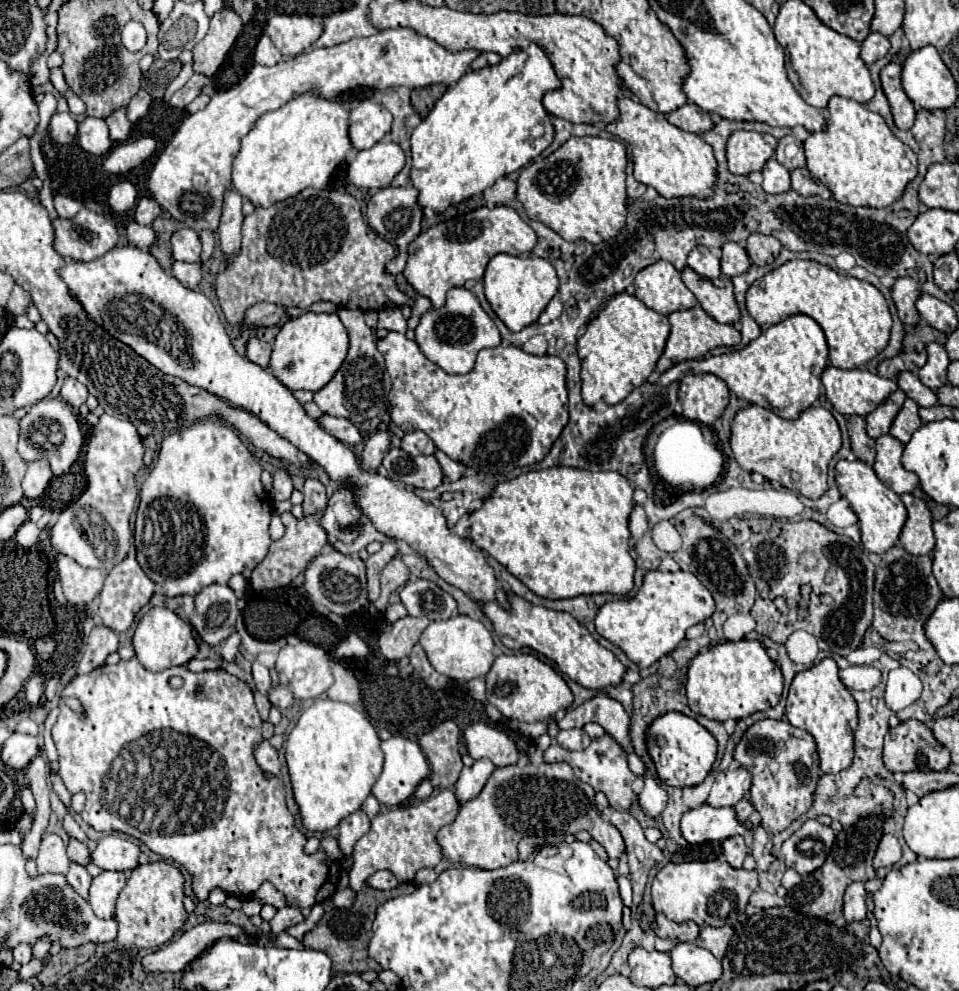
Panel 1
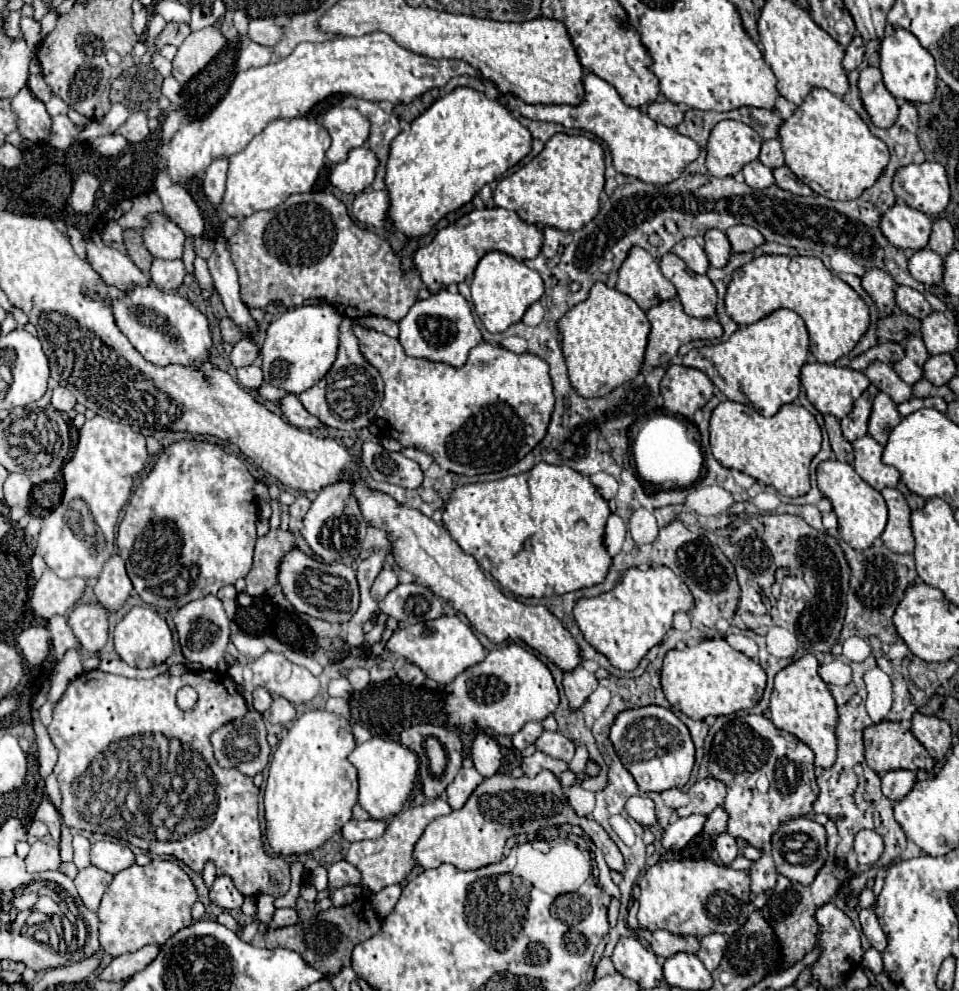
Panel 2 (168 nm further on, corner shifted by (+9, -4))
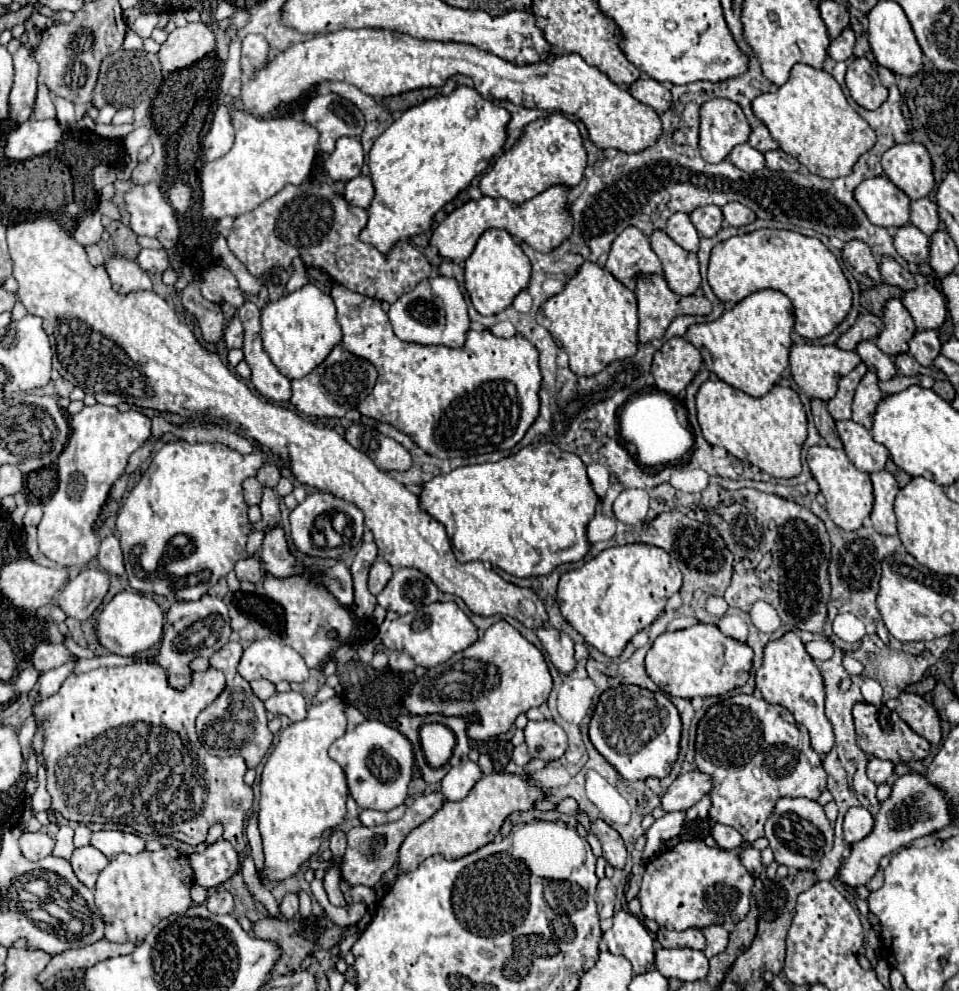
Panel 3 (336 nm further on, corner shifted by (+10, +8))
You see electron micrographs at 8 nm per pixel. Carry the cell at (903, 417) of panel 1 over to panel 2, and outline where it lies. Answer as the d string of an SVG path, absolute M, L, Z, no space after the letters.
M880 392L874 398L872 414L870 414L870 424L868 424L868 434L882 446L888 442L888 434L892 428L900 424L900 414L898 414L898 404L884 392Z

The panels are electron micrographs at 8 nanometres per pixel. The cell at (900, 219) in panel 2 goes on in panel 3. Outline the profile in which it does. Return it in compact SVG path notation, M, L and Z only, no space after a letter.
M875 176L875 178L867 178L863 180L855 192L853 198L857 200L857 204L863 208L863 212L867 214L869 222L875 226L883 226L883 228L899 228L901 224L909 224L909 198L887 178L887 176Z

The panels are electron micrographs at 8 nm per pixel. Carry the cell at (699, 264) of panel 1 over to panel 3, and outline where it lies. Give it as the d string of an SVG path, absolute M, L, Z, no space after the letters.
M677 212L667 220L665 232L679 244L683 246L687 252L697 252L699 248L699 234L693 228L693 222L689 220L689 216L685 212Z

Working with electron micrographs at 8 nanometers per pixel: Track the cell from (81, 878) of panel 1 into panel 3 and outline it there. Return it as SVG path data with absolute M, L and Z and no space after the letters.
M61 826L59 832L57 832L57 838L55 838L53 856L69 860L73 850L75 850L75 846L73 846L73 828L71 826Z

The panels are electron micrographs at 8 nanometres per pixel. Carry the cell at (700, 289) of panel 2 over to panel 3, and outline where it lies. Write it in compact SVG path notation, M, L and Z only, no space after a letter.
M653 230L651 248L663 264L663 276L669 288L681 296L691 296L701 286L697 254L683 250L663 230Z

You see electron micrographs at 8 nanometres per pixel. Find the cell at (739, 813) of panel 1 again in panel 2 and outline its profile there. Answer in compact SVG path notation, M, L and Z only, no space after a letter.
M716 808L716 810L708 816L704 832L708 832L710 836L718 836L718 834L722 834L722 832L726 832L726 830L728 830L728 814L726 814L724 808Z

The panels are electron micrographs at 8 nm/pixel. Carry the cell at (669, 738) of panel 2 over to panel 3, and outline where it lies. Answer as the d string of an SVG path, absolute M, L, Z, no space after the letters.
M621 684L605 690L589 722L589 740L595 750L625 780L665 778L677 760L681 740L681 718L663 692L651 692L635 684Z

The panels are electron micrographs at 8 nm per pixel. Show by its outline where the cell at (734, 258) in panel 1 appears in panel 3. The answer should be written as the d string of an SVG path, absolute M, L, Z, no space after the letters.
M699 206L689 214L689 218L691 218L693 226L697 228L697 232L707 238L717 234L717 230L721 228L721 222L723 222L723 214L721 214L719 206Z

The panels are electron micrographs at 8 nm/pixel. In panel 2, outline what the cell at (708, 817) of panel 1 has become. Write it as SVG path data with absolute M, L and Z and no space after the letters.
M692 814L688 818L678 818L664 830L662 846L666 850L682 850L694 836L698 836L704 830L706 816L704 814Z

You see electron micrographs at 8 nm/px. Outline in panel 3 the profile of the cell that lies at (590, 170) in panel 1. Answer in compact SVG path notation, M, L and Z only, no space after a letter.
M553 112L547 118L537 118L523 128L517 144L503 152L491 170L481 178L479 190L491 198L505 198L513 204L523 204L555 184L565 184L569 188L577 186L583 178L585 166L587 152L577 126L563 114Z

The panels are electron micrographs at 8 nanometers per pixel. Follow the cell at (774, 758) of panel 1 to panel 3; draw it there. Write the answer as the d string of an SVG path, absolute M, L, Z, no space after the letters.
M733 694L725 700L719 700L705 712L695 736L695 764L699 772L705 772L713 778L713 786L709 790L709 818L713 822L733 826L749 844L763 836L763 824L773 814L779 798L803 796L817 800L827 788L827 774L821 766L819 754L809 744L809 732L803 726L797 726L787 708L771 704L765 698L757 698L753 694Z

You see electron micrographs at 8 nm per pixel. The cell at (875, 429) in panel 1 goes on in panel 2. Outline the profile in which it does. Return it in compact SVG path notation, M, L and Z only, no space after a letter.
M870 386L856 402L854 402L854 410L852 414L848 414L846 418L842 418L842 432L844 438L854 442L856 438L862 438L868 434L868 420L870 420L870 412L872 412L872 402L874 396L880 390L876 386Z

